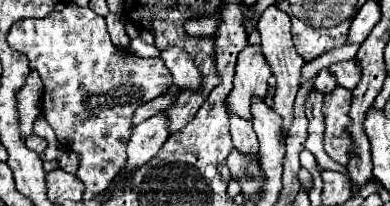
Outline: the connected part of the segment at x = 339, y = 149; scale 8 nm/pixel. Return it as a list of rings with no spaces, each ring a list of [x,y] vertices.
[[[336,87],[332,93],[324,95],[324,123],[326,123],[326,131],[324,131],[324,149],[330,155],[330,159],[334,159],[340,165],[346,165],[348,161],[348,153],[352,151],[352,139],[346,133],[346,125],[350,123],[348,117],[350,111],[350,91]]]

